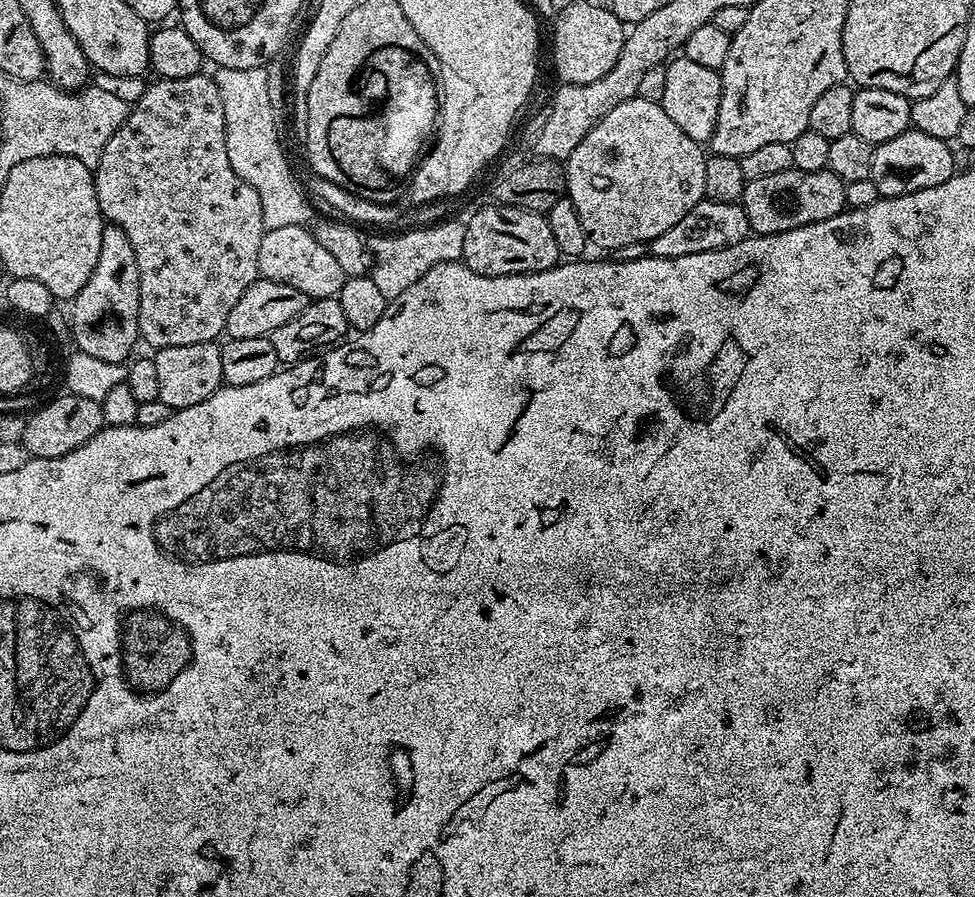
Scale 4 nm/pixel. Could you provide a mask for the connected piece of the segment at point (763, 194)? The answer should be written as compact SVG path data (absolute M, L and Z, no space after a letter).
M791 168L782 170L782 174L769 174L767 178L754 178L748 181L739 203L744 206L744 213L748 219L748 227L755 235L769 236L782 234L786 230L794 230L798 226L806 226L814 222L822 222L826 218L834 218L846 208L845 183L838 178L838 174L828 171L827 168L817 172L807 172Z

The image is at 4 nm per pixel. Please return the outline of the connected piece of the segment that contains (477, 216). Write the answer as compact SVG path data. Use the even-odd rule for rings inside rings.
M488 202L465 223L465 248L462 262L474 274L509 276L523 272L550 270L561 263L558 242L550 230L550 222L543 212L531 212L518 206Z

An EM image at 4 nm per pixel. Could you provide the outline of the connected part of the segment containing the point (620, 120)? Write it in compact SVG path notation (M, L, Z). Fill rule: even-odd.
M637 98L622 102L622 106L614 106L614 110L610 110L610 114L606 114L606 118L602 118L602 122L598 122L598 126L594 126L594 130L590 130L590 134L586 134L582 142L578 142L578 150L574 150L574 154L570 154L566 161L566 196L574 202L574 210L578 210L578 218L582 218L582 230L586 230L589 241L600 248L613 250L631 243L648 243L649 240L658 238L658 234L670 230L674 222L678 222L689 210L694 210L699 200L705 199L706 152L704 151L701 145L694 142L694 138L686 138L686 134L682 134L681 128L666 115L666 110L661 104Z

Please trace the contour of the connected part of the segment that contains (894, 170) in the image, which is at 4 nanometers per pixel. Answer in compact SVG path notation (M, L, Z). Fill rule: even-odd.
M909 130L898 134L898 138L890 138L890 142L882 142L872 149L874 162L870 162L870 178L874 186L878 186L881 198L914 194L918 190L930 190L930 186L942 186L958 169L954 162L954 148L949 141L930 138L930 134L922 134Z

